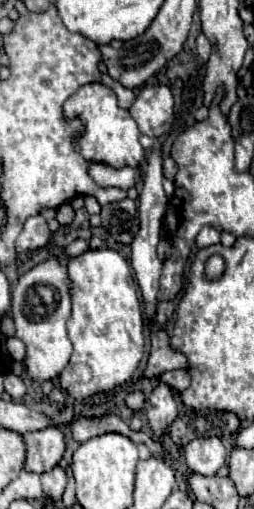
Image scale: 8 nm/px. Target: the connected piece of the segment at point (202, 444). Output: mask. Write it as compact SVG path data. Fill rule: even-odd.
M194 439L186 445L184 449L184 457L188 463L188 469L204 475L204 477L212 477L218 473L220 467L226 465L226 449L220 443L220 439Z

